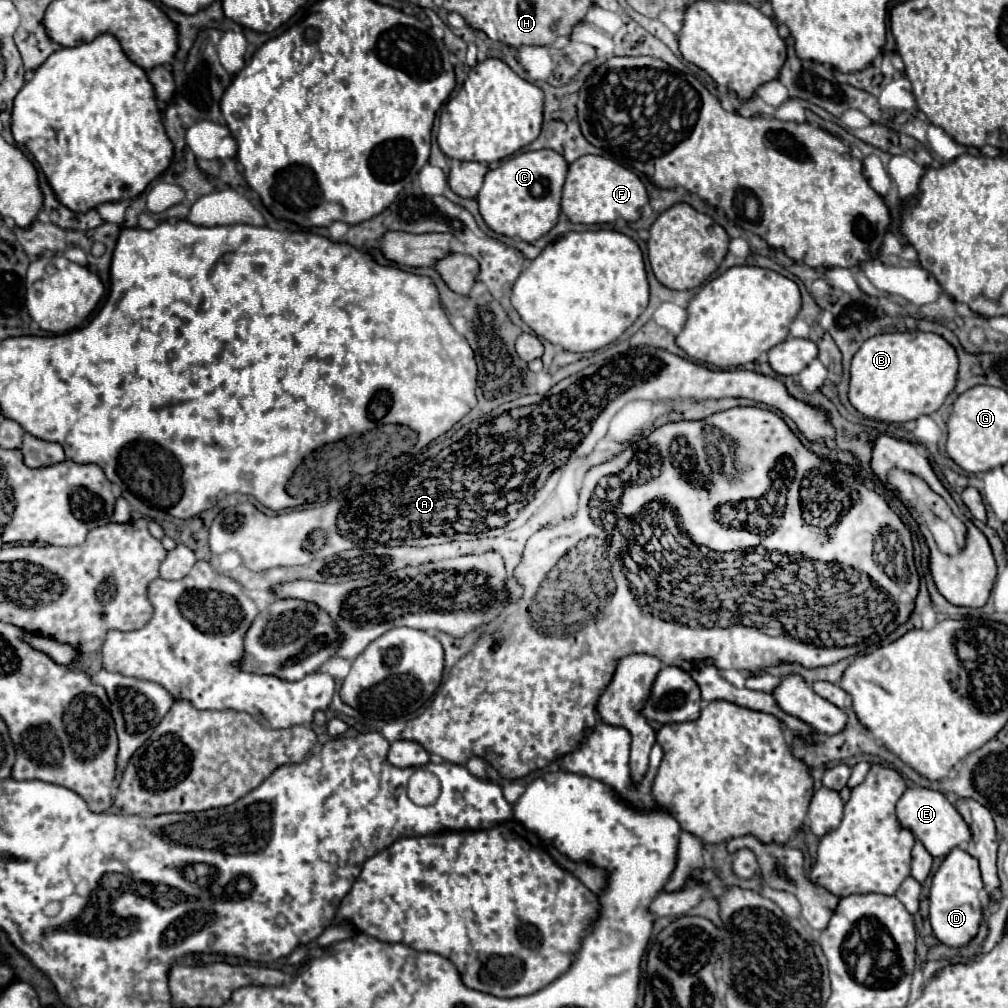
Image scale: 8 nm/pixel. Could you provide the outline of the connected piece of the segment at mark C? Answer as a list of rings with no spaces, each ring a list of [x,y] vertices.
[[[554,150],[520,152],[488,170],[484,184],[476,196],[484,222],[498,234],[520,238],[526,242],[538,240],[554,228],[560,216],[560,192],[566,178],[568,162]]]

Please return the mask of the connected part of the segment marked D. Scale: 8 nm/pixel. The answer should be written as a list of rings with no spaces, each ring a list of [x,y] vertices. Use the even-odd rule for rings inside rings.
[[[954,848],[940,864],[938,872],[932,878],[932,888],[930,888],[930,924],[934,930],[934,936],[950,946],[950,948],[960,948],[966,946],[976,934],[982,924],[982,892],[984,884],[980,878],[980,868],[976,858],[972,858],[968,852],[962,848]]]

